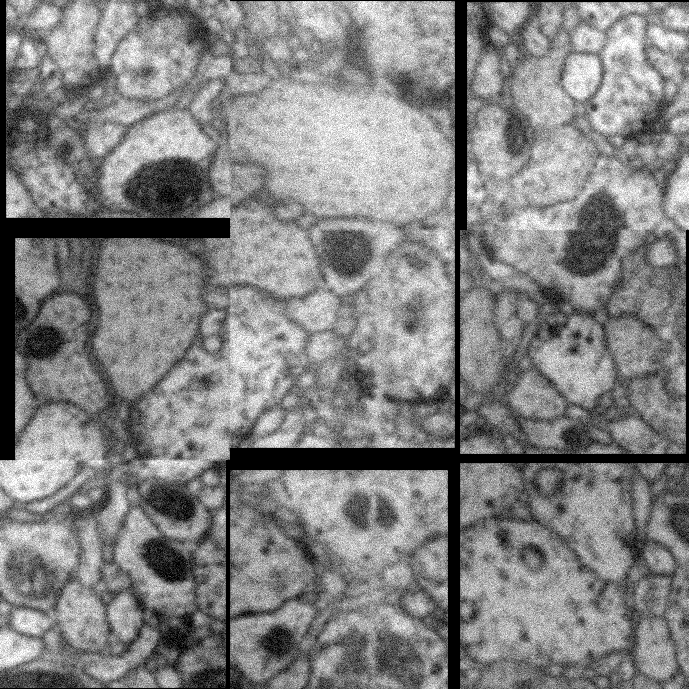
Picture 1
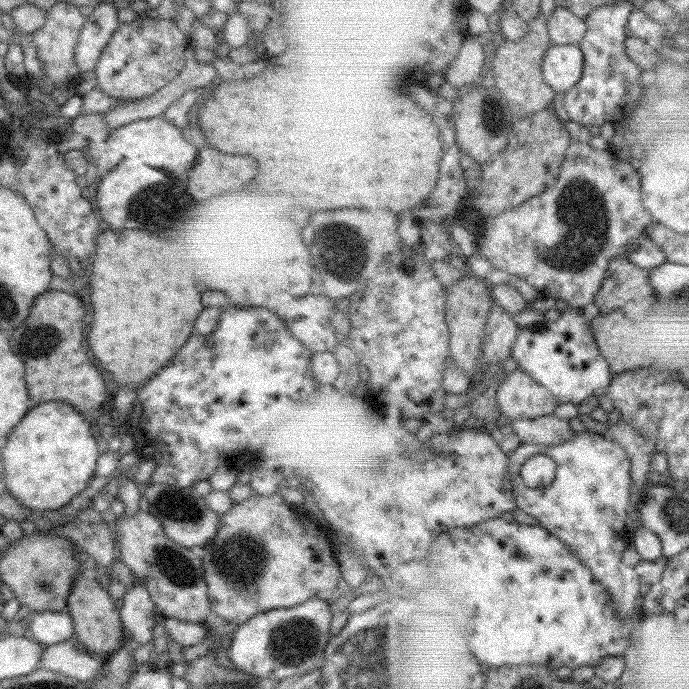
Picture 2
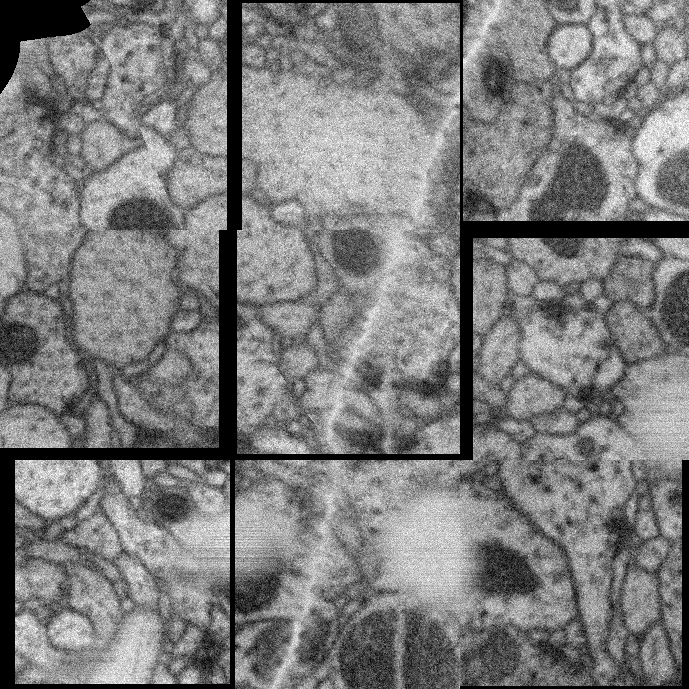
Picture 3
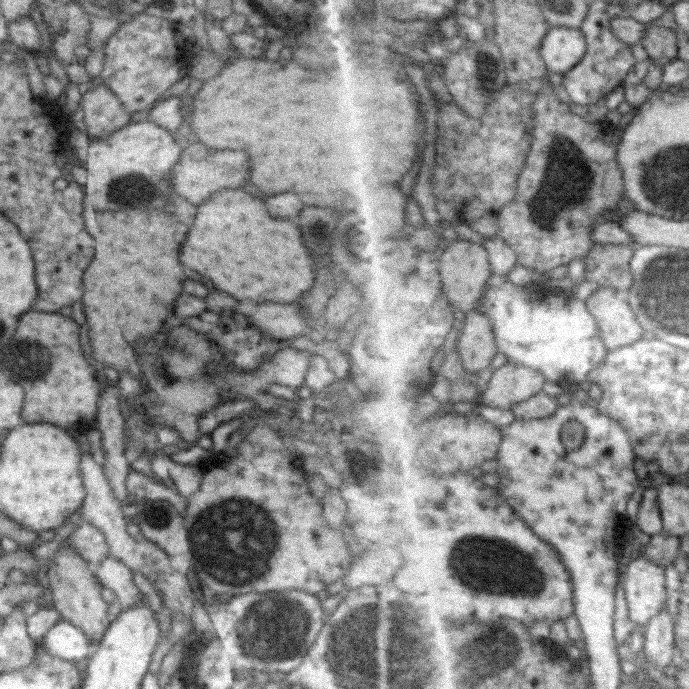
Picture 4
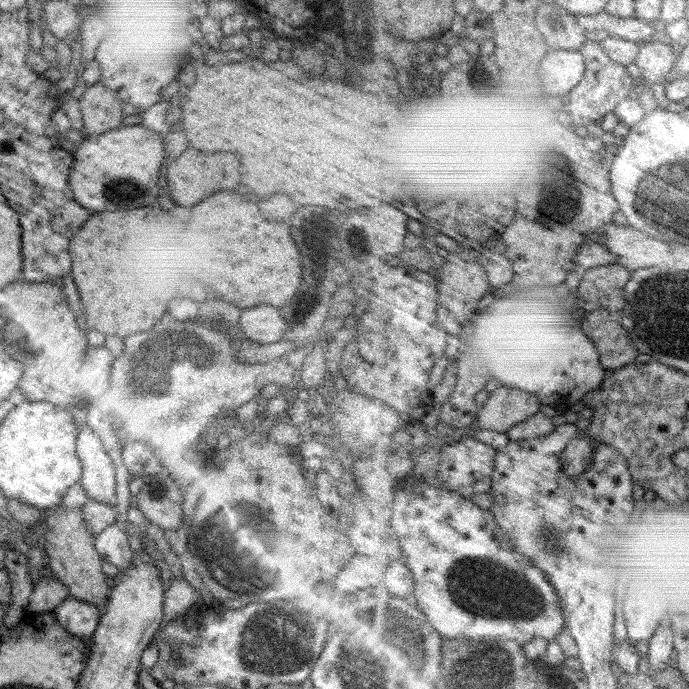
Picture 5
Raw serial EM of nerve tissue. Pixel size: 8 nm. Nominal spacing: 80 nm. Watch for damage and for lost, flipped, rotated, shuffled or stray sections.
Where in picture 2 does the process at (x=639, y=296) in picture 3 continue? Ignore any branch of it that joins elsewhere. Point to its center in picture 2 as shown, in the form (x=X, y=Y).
(x=629, y=288)

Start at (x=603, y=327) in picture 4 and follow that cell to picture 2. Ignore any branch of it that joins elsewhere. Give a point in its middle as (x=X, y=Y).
(x=629, y=347)

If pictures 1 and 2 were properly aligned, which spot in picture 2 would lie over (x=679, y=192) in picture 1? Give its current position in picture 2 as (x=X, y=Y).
(x=662, y=183)

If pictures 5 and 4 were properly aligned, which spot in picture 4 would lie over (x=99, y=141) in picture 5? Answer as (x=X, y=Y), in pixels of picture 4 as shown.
(x=103, y=138)

